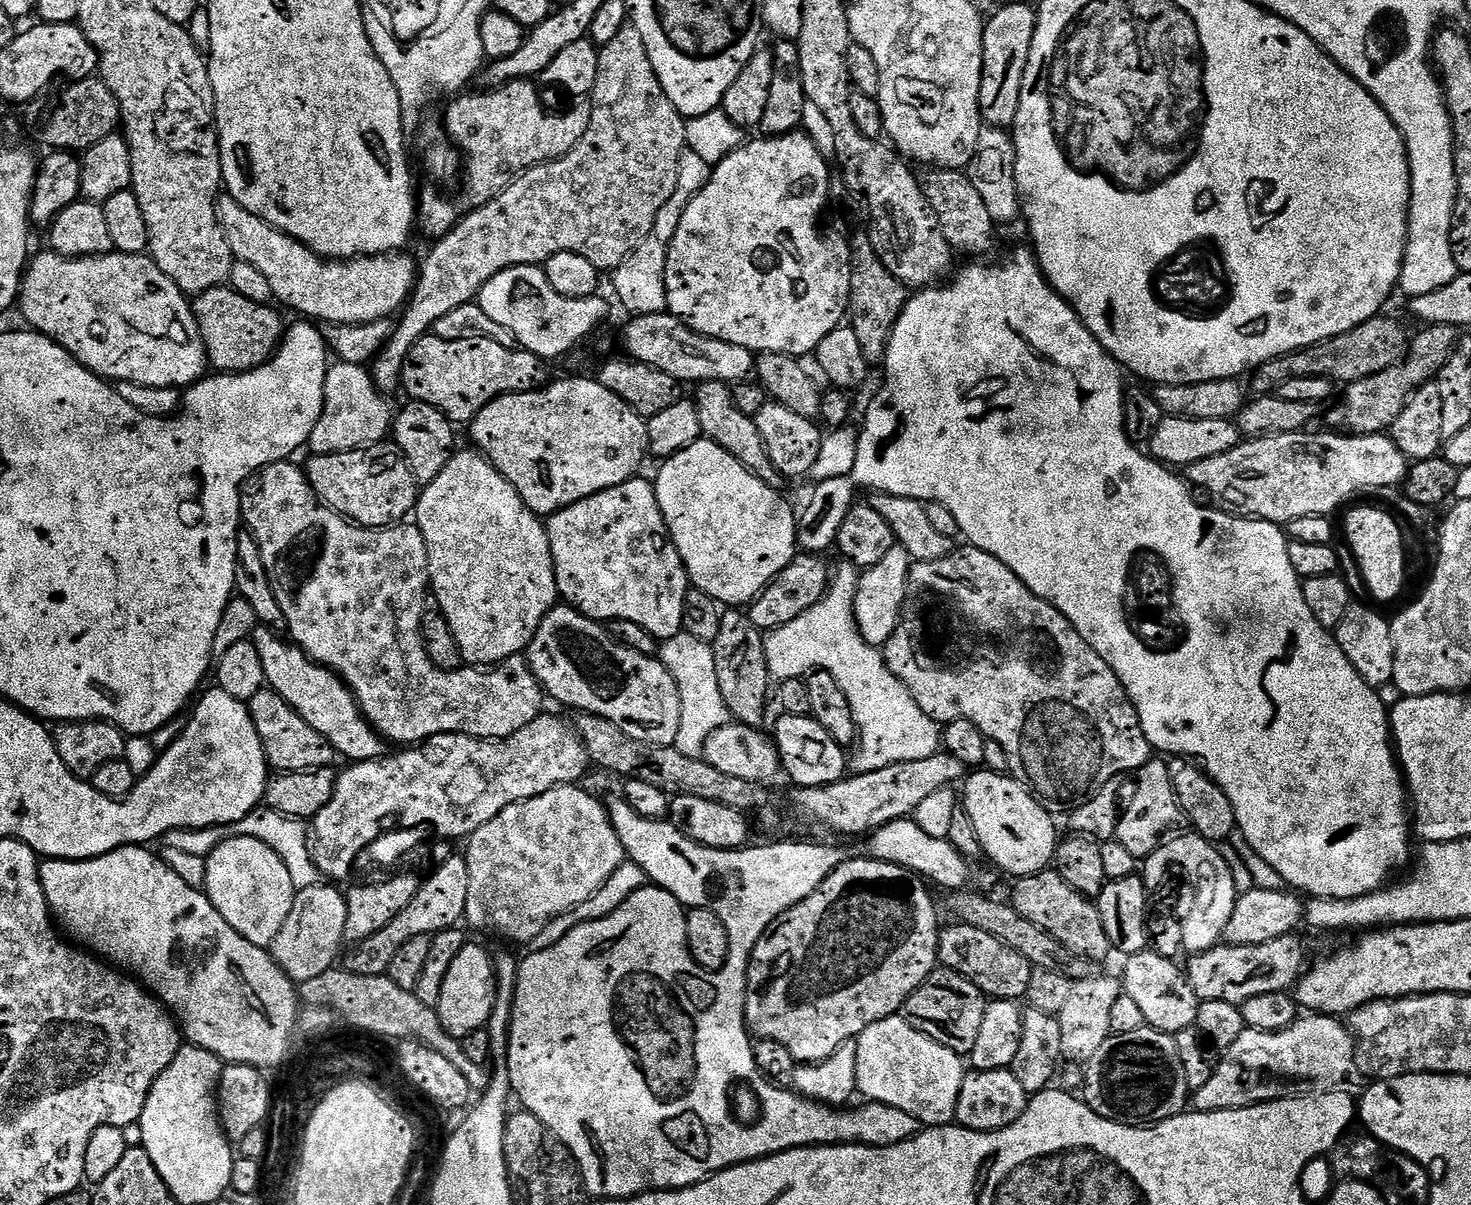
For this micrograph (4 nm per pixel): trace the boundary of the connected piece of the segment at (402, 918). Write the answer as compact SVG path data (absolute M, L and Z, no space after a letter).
M454 854L435 870L437 872L429 880L425 879L421 883L418 894L414 894L414 902L410 902L410 906L406 906L406 910L402 910L398 918L393 918L387 926L382 926L382 930L378 930L378 934L355 945L349 951L352 953L348 956L348 964L346 963L347 971L367 976L385 975L394 953L405 942L410 942L410 938L433 937L442 930L457 927L464 920L466 898L470 898L470 870L467 859L463 855Z

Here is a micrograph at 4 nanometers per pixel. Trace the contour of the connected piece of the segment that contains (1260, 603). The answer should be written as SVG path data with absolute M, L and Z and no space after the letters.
M1027 247L1025 248L1014 249L1001 264L984 265L980 264L984 262L968 262L960 273L958 273L959 271L955 273L956 280L949 279L943 286L925 288L909 295L907 304L901 310L897 324L893 328L892 336L888 339L888 352L882 361L884 389L873 398L872 405L869 406L868 413L864 416L864 429L861 427L856 437L856 457L852 475L821 480L815 485L816 489L813 490L812 497L809 498L808 505L804 508L804 513L801 511L798 516L797 545L808 554L824 554L827 553L827 548L831 549L835 545L836 535L842 526L842 518L846 518L846 514L857 499L856 484L869 484L873 488L871 491L876 494L888 492L892 496L914 498L946 506L946 510L950 510L950 514L954 514L954 522L958 522L960 536L968 539L965 541L971 547L986 550L990 554L994 554L994 558L998 558L1003 564L1010 566L1010 570L1014 570L1014 574L1018 574L1018 578L1022 578L1024 585L1035 596L1041 596L1046 603L1053 604L1071 622L1074 630L1078 630L1078 634L1082 634L1082 638L1086 638L1086 642L1094 650L1094 654L1098 654L1098 658L1102 658L1102 662L1106 662L1106 666L1110 666L1114 670L1114 674L1118 674L1118 682L1126 690L1130 702L1134 702L1134 710L1138 710L1142 730L1151 742L1153 749L1157 753L1167 754L1172 758L1187 758L1189 761L1198 762L1199 767L1208 773L1208 777L1224 791L1226 798L1230 798L1230 806L1234 806L1236 815L1236 827L1242 834L1246 834L1246 842L1250 842L1250 846L1254 846L1254 850L1258 850L1258 854L1262 858L1266 858L1266 862L1270 862L1270 866L1274 866L1274 870L1278 870L1278 874L1282 874L1284 883L1289 889L1300 894L1308 892L1309 897L1321 896L1322 898L1362 898L1371 892L1380 891L1393 879L1392 872L1398 871L1399 868L1406 867L1405 869L1407 869L1409 867L1408 859L1411 856L1413 859L1414 856L1414 844L1412 848L1414 828L1410 823L1410 793L1405 785L1404 773L1400 771L1394 751L1390 708L1377 695L1377 689L1368 684L1366 678L1362 678L1362 674L1358 674L1358 670L1354 670L1350 658L1346 658L1346 654L1342 654L1342 646L1338 646L1335 635L1329 629L1324 628L1322 622L1318 622L1318 618L1314 618L1310 606L1306 606L1304 585L1300 575L1294 570L1294 566L1290 566L1289 539L1285 529L1281 525L1271 524L1265 520L1249 520L1247 516L1234 516L1231 512L1221 512L1215 506L1203 508L1202 505L1196 504L1195 498L1191 496L1193 493L1190 491L1189 485L1181 477L1180 481L1172 473L1175 471L1171 467L1161 464L1151 455L1143 456L1139 452L1141 449L1128 439L1127 431L1124 429L1126 388L1125 386L1123 388L1123 384L1125 373L1122 371L1120 363L1109 352L1104 351L1104 347L1097 342L1094 334L1090 334L1090 330L1081 322L1075 310L1053 290L1052 285L1041 272L1040 265L1034 259L1033 253Z

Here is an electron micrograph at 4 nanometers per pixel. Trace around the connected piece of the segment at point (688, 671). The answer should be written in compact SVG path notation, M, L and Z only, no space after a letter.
M682 630L659 645L658 659L666 666L670 678L674 678L680 695L682 718L674 746L682 754L686 754L686 758L701 758L710 734L730 723L722 690L718 690L718 674L714 674L712 646Z

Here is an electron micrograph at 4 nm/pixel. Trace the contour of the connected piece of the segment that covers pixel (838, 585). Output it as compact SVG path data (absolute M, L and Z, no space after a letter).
M840 562L831 573L826 594L806 614L786 622L786 626L772 629L764 637L768 675L773 681L799 680L814 672L829 672L842 686L842 694L850 702L854 714L858 747L856 757L850 760L857 773L882 770L898 762L930 758L941 751L942 728L914 702L910 690L886 666L883 655L863 656L840 648L840 636L859 637L858 622L854 614L854 598L858 594L861 569Z

